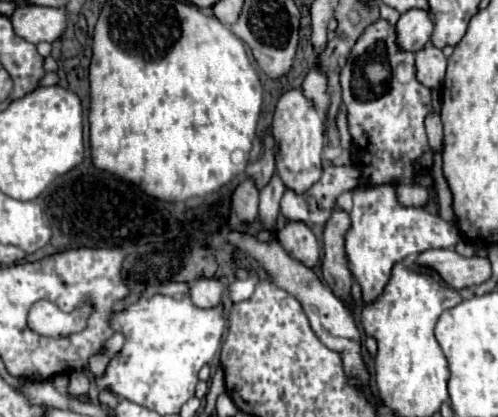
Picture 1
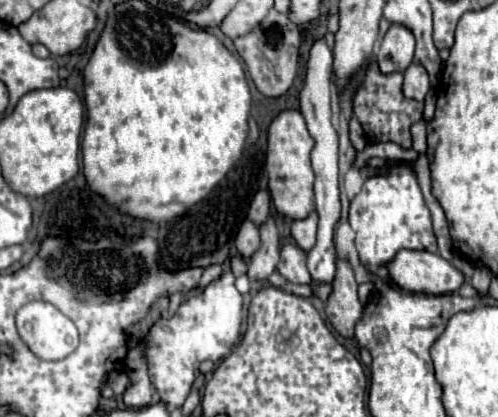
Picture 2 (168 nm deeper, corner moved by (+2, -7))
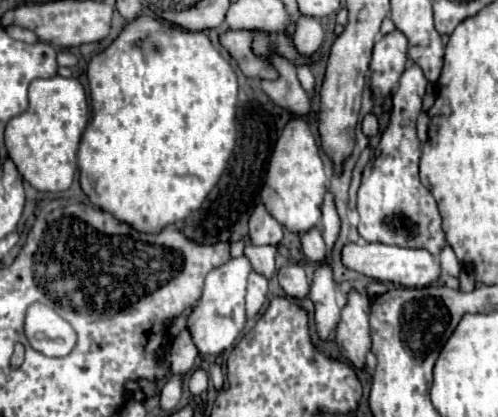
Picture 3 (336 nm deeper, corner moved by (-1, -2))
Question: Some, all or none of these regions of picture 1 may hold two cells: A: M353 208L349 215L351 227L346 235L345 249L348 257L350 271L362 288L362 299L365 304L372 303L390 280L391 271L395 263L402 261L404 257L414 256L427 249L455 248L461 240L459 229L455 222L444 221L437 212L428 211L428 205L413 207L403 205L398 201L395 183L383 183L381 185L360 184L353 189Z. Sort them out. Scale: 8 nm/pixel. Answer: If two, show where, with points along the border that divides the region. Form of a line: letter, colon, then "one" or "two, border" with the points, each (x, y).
A: one

